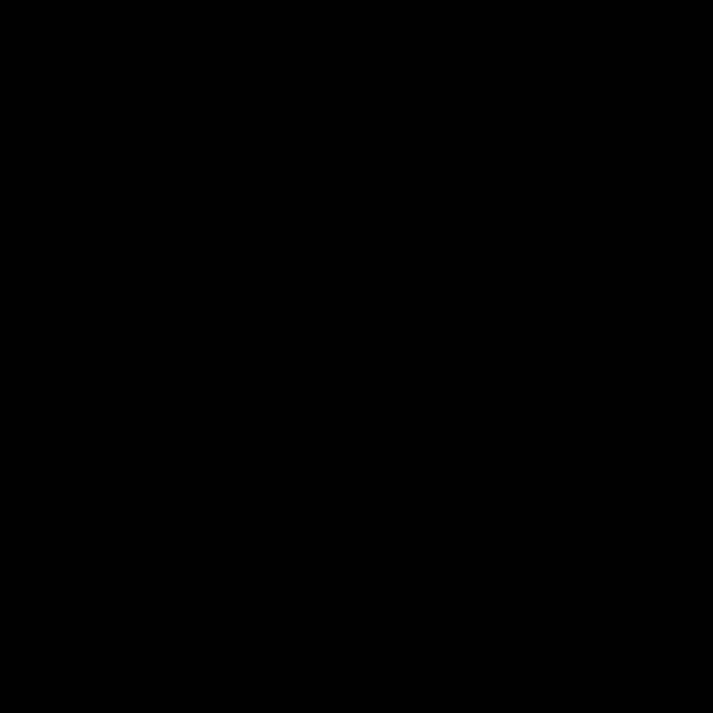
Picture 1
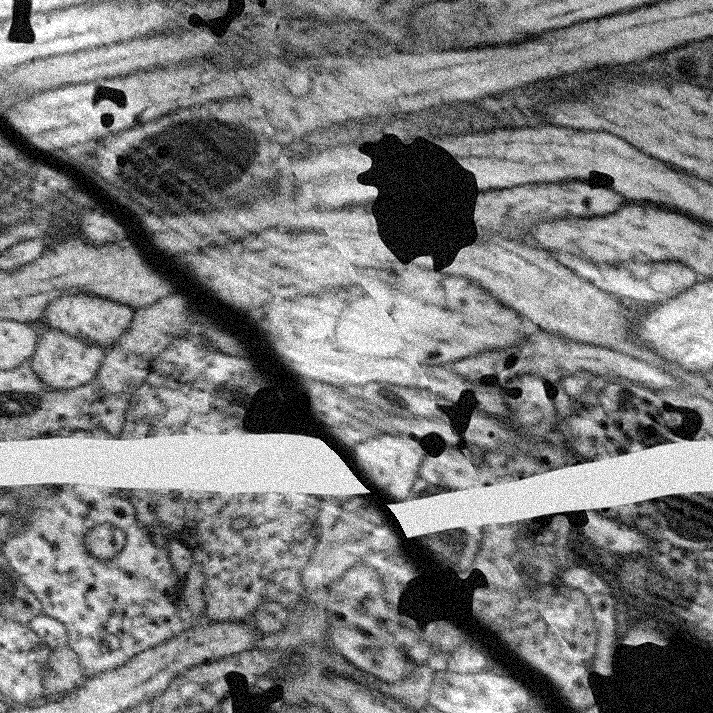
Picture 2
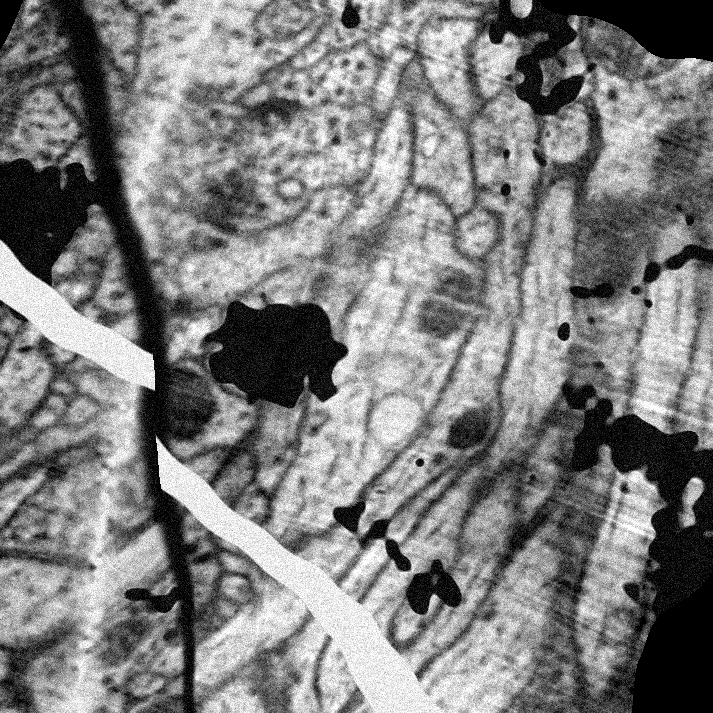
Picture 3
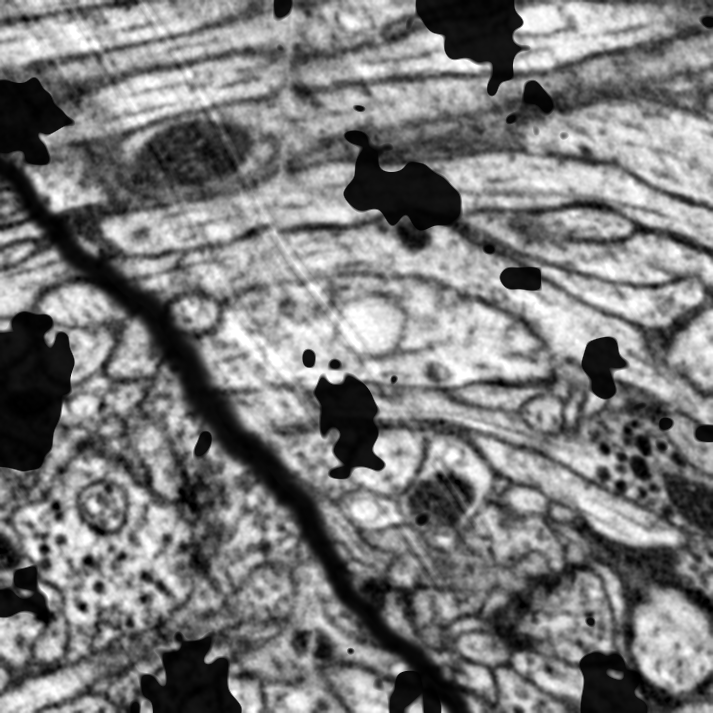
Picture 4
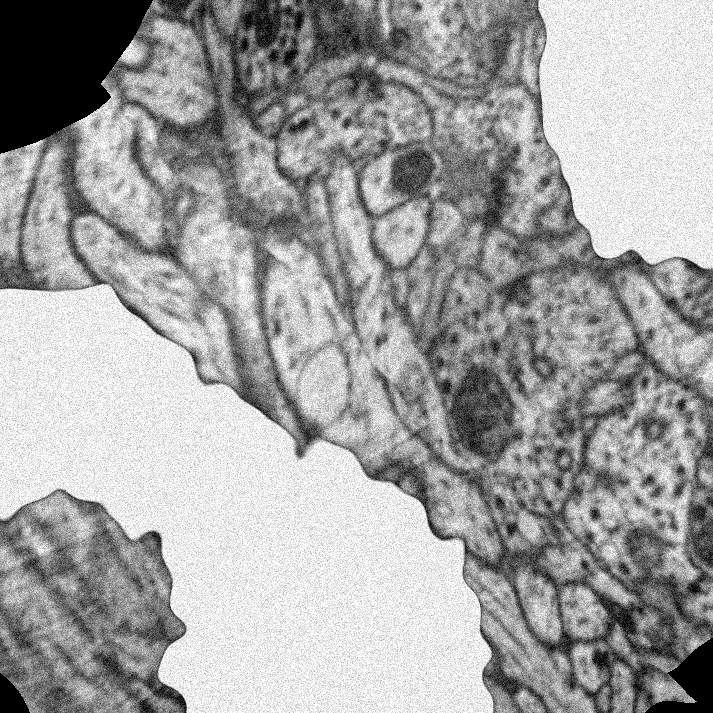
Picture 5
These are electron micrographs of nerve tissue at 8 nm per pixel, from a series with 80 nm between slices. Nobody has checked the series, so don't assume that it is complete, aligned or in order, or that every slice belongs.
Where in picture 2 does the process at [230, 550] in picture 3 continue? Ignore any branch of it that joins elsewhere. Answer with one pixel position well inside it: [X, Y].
[529, 395]

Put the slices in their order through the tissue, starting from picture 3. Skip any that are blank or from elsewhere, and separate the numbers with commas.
3, 4, 2, 5

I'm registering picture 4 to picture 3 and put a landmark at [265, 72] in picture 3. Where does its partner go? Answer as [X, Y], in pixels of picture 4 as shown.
[164, 507]

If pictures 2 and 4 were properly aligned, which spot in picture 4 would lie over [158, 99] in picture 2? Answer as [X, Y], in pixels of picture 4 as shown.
[153, 103]

